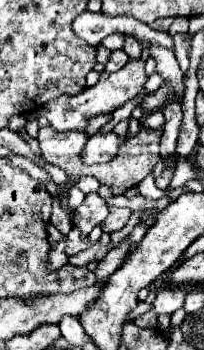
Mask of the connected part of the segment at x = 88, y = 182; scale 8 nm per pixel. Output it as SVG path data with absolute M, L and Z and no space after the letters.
M91 176L83 177L76 183L76 185L85 194L98 193L100 188L100 183L94 177Z

